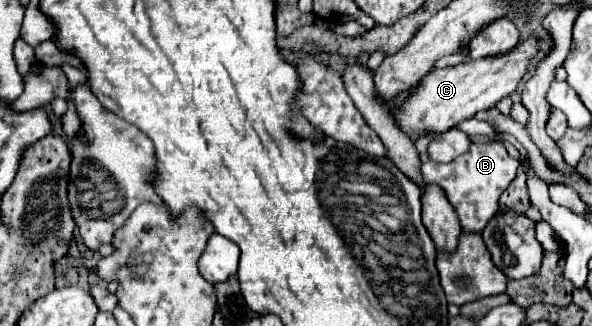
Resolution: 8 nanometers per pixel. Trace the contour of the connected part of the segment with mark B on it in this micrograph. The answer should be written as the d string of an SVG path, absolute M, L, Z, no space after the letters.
M491 140L485 144L471 144L469 152L455 158L447 164L437 162L425 162L421 166L421 176L425 182L439 184L453 208L459 214L463 230L481 232L485 224L499 212L499 196L505 192L505 188L511 184L519 170L519 164L515 158L511 158L499 140Z

